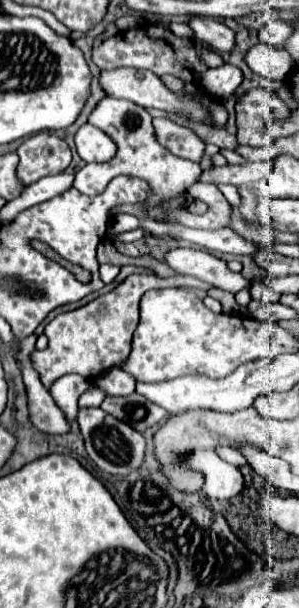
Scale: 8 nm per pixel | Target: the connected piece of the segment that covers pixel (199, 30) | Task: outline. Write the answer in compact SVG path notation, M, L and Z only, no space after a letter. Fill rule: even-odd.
M192 16L188 26L192 28L194 38L200 40L202 44L214 46L214 48L224 50L224 52L232 50L232 46L234 46L234 32L224 24L212 22L206 16Z

